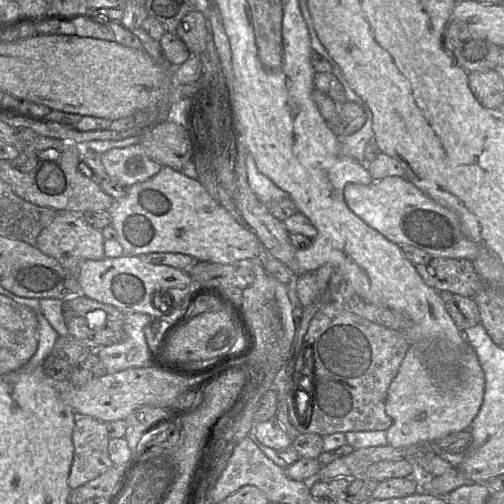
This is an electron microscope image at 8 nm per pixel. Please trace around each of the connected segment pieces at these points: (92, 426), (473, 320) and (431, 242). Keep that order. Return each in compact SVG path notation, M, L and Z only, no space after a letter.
M77 416L72 432L74 447L68 486L71 490L104 474L112 467L106 424L88 416Z
M438 291L446 310L459 330L464 331L480 323L481 315L474 298L453 294L448 291Z
M405 177L375 179L370 184L347 184L344 200L368 226L399 246L413 246L432 258L467 259L478 256L477 245L462 232L459 217L418 189Z

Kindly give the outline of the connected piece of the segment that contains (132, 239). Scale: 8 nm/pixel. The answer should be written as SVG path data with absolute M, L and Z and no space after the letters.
M162 166L152 178L130 186L122 199L115 200L110 214L124 255L181 253L197 261L231 264L257 259L265 251L255 233L238 223L198 180L169 166Z

